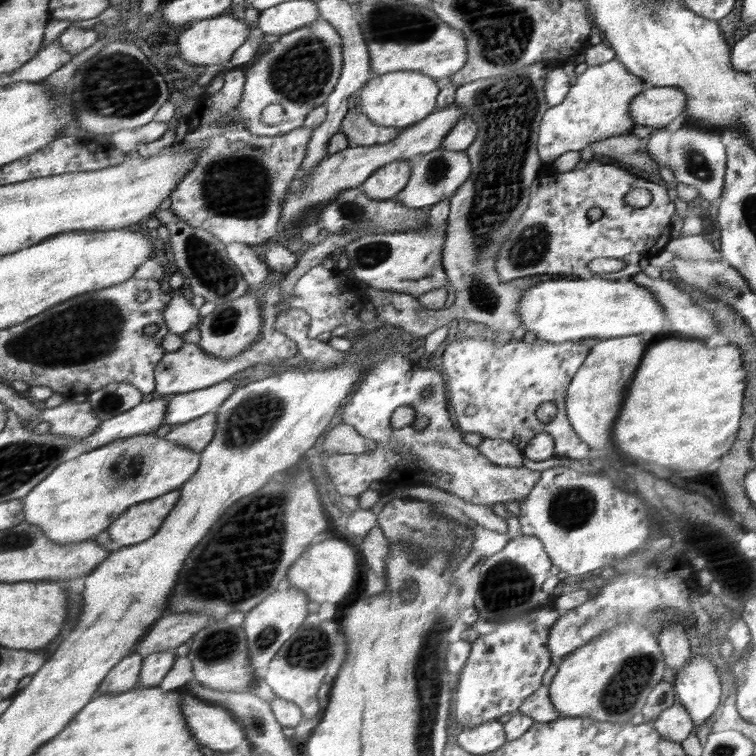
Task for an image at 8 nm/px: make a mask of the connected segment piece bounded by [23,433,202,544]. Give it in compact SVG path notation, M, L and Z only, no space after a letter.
M145 433L111 442L60 465L26 499L26 520L41 526L54 542L70 544L96 540L104 530L114 524L132 506L152 501L164 494L180 489L199 470L202 455L191 447L182 446L154 433Z

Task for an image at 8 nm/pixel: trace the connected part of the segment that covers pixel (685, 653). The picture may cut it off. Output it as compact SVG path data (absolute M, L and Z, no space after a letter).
M670 623L656 637L659 638L660 647L667 657L668 666L673 668L673 672L682 670L690 658L690 644L684 634L682 623Z

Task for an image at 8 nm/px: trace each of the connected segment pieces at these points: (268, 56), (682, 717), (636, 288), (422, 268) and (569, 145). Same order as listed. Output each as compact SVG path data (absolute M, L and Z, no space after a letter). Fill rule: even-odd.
M322 17L305 24L300 28L281 34L280 39L269 44L268 52L262 54L249 69L244 68L244 88L240 102L227 117L222 117L221 122L226 124L233 120L234 124L245 124L246 128L256 136L276 137L292 135L296 128L304 126L307 114L317 106L324 105L327 98L335 90L339 76L343 69L343 41L339 31ZM270 104L282 104L284 118L276 126L260 124L260 114Z
M677 702L654 720L653 725L664 739L682 742L690 736L692 728L694 728L694 719L691 718L686 707Z
M594 276L588 279L548 280L538 286L528 288L519 300L517 314L522 318L522 328L535 332L536 338L546 342L580 341L587 338L627 337L633 334L642 335L656 332L660 326L668 326L664 306L656 299L650 287L640 286L629 279L603 279Z
M450 199L440 201L429 209L427 228L423 232L384 232L364 235L346 245L349 269L354 277L369 288L391 290L398 294L419 297L431 290L444 288L449 284L442 268L442 246L446 244L447 218L450 216Z
M617 58L598 66L583 66L572 85L566 100L544 113L539 128L538 152L543 163L553 162L560 155L588 150L588 144L630 134L634 126L629 106L634 97L642 92L644 81L632 74Z

